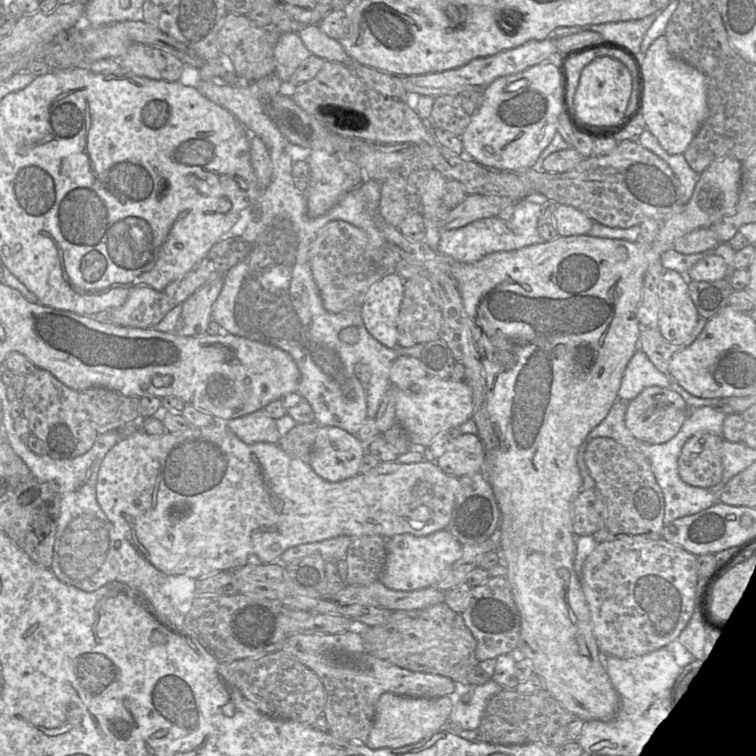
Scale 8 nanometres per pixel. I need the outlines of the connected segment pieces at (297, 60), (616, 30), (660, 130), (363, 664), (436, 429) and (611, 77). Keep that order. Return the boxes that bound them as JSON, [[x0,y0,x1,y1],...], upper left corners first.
[[274,32,311,84],[550,13,659,54],[641,35,708,155],[281,632,455,744],[394,375,472,447],[572,57,632,124]]

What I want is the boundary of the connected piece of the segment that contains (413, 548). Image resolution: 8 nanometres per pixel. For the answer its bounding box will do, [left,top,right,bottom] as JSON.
[380,529,462,591]

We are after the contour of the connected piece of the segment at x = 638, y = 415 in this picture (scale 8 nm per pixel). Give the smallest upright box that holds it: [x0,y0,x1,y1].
[625,386,695,444]

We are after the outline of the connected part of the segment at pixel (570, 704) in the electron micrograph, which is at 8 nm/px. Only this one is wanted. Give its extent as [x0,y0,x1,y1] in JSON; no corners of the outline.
[451,157,742,722]

